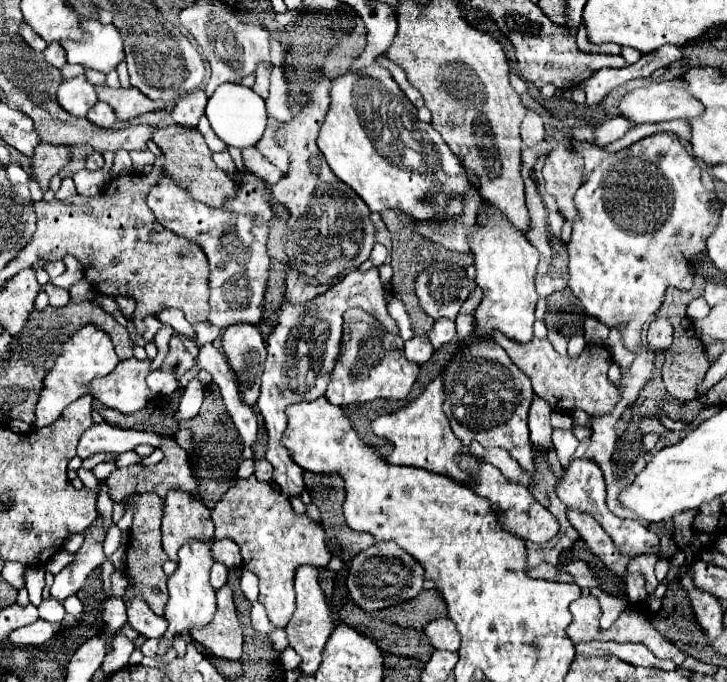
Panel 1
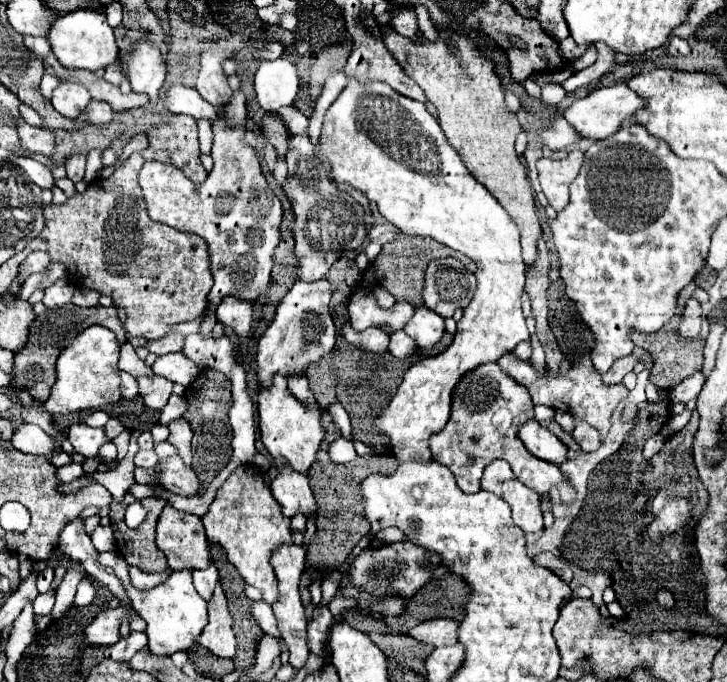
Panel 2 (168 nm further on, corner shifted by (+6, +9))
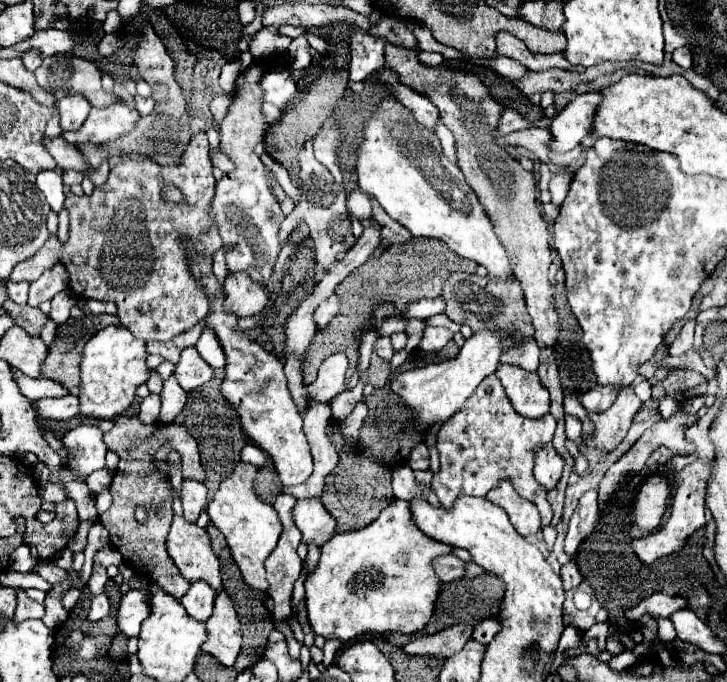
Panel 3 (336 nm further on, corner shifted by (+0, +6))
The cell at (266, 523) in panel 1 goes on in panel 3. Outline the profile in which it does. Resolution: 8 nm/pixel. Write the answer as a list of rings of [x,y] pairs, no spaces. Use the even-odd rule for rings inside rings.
[[[243,461],[237,463],[235,471],[225,481],[221,481],[219,491],[215,493],[213,501],[207,507],[207,513],[209,513],[211,521],[215,523],[215,527],[225,535],[231,555],[233,555],[235,563],[239,565],[245,583],[253,589],[267,591],[269,585],[267,585],[263,561],[275,549],[275,543],[279,541],[281,523],[279,523],[275,509],[271,505],[267,505],[265,501],[261,501],[257,497],[257,493],[253,491],[255,475],[257,475],[255,465],[249,465]]]

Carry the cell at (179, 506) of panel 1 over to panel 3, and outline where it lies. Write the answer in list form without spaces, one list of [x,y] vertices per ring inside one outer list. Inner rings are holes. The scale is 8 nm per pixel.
[[[173,517],[167,537],[167,551],[189,583],[205,581],[215,591],[221,591],[219,559],[211,549],[211,541],[205,529],[195,523],[187,523],[183,517]]]

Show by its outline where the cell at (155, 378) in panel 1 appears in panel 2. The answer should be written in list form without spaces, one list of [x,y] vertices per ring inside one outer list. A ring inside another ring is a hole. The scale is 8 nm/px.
[[[175,352],[175,354],[165,354],[165,356],[159,356],[155,360],[155,364],[151,366],[151,370],[171,382],[177,382],[177,384],[191,384],[197,376],[197,368],[191,360],[187,360],[181,352]]]

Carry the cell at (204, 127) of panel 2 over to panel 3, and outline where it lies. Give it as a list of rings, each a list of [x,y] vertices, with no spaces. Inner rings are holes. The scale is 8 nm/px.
[[[221,151],[213,153],[213,155],[211,155],[211,161],[213,161],[213,165],[215,165],[215,167],[219,167],[223,173],[231,173],[231,171],[235,169],[235,165],[231,163],[231,159],[229,159],[227,155],[223,155]]]

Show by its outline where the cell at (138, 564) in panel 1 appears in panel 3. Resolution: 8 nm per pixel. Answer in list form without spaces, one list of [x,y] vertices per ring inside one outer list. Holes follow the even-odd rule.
[[[119,415],[115,419],[115,427],[109,433],[105,433],[105,445],[121,457],[111,484],[113,503],[99,519],[101,525],[109,531],[111,547],[115,547],[123,555],[125,563],[129,563],[139,577],[159,585],[165,593],[171,593],[175,599],[181,599],[191,583],[183,579],[183,575],[179,573],[179,569],[175,567],[175,563],[171,561],[165,549],[165,539],[173,519],[173,509],[171,509],[173,495],[171,495],[167,461],[169,461],[169,453],[177,451],[181,455],[183,479],[204,482],[206,473],[201,465],[197,443],[183,425],[177,423],[143,425],[137,417]],[[139,503],[145,505],[149,515],[147,523],[143,525],[139,525],[133,517],[135,505]]]

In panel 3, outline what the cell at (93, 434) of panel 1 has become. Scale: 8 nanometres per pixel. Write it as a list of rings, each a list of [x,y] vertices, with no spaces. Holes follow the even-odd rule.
[[[79,425],[71,429],[63,439],[63,447],[69,453],[67,467],[79,477],[105,467],[105,443],[103,431],[97,425]]]

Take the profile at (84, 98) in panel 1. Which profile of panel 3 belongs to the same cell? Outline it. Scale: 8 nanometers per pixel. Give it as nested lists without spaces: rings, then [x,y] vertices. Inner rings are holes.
[[[67,95],[59,99],[57,103],[59,109],[59,125],[63,131],[75,131],[83,125],[91,111],[91,103],[87,103],[85,97],[81,95]]]

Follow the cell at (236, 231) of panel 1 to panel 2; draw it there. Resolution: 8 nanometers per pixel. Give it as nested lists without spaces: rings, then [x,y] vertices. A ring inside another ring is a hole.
[[[221,112],[213,124],[213,134],[215,168],[203,184],[191,182],[183,176],[183,170],[167,162],[145,162],[139,172],[139,184],[147,212],[155,222],[197,234],[207,242],[215,282],[207,296],[209,304],[219,306],[225,296],[255,302],[271,280],[271,256],[281,238],[281,200],[269,188],[255,150],[245,142],[245,128],[227,126]]]

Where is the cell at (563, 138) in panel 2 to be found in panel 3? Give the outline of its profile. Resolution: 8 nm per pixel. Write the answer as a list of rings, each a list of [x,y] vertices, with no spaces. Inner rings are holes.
[[[531,127],[531,129],[513,131],[511,135],[505,135],[505,137],[497,137],[497,145],[503,147],[503,149],[525,147],[525,149],[533,151],[539,161],[549,161],[547,159],[547,155],[549,155],[549,139],[551,139],[549,129]]]

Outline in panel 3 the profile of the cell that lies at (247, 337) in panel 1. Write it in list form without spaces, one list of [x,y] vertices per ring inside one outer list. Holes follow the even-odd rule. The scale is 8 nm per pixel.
[[[227,273],[223,289],[227,291],[225,299],[227,313],[233,313],[237,317],[257,315],[267,305],[265,287],[251,281],[247,273]]]

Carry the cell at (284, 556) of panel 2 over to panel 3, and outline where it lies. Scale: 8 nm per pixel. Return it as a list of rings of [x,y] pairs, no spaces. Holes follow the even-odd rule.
[[[281,493],[281,495],[277,497],[275,505],[273,505],[275,511],[279,513],[279,521],[281,521],[281,525],[283,525],[283,533],[281,533],[281,537],[279,537],[277,547],[275,547],[273,553],[265,559],[267,581],[269,581],[267,595],[269,595],[269,597],[273,599],[273,603],[275,603],[275,611],[273,611],[275,621],[289,621],[289,617],[291,617],[291,593],[293,593],[293,585],[295,585],[295,581],[297,581],[297,577],[299,577],[299,573],[301,573],[301,567],[303,567],[303,561],[301,561],[299,555],[297,555],[297,547],[299,547],[299,543],[301,543],[301,533],[299,533],[299,529],[297,529],[297,525],[295,525],[295,521],[293,521],[293,515],[291,515],[295,503],[297,503],[295,497]]]

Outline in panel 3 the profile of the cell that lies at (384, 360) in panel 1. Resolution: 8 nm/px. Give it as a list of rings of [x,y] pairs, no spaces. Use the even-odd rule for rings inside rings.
[[[377,337],[377,341],[375,341],[375,353],[383,359],[383,361],[391,361],[391,357],[393,357],[393,347],[391,347],[391,341],[389,341],[389,337]]]

